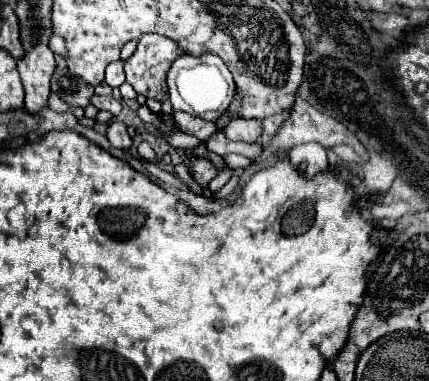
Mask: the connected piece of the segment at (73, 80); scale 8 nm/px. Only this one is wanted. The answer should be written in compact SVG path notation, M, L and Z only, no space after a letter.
M58 56L58 66L56 66L56 72L52 76L52 92L56 92L70 106L86 108L90 104L94 88L90 84L82 82L82 78L70 74L64 58Z

